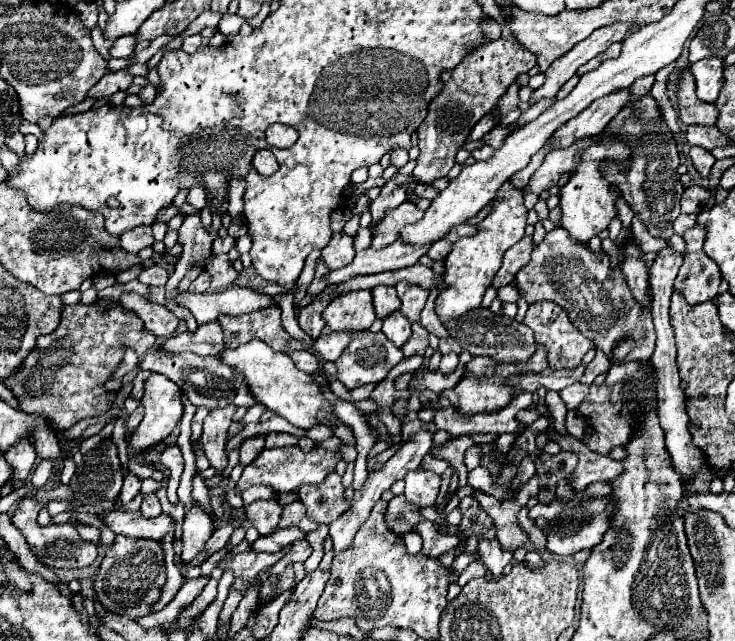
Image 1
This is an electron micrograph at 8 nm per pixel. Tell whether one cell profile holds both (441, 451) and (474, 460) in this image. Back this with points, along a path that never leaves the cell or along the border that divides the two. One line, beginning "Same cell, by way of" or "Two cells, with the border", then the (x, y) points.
Two cells, with the border (469, 472), (468, 470), (466, 470), (464, 454), (466, 450), (468, 450), (468, 448), (471, 448), (472, 446), (477, 446), (478, 444), (482, 445)

